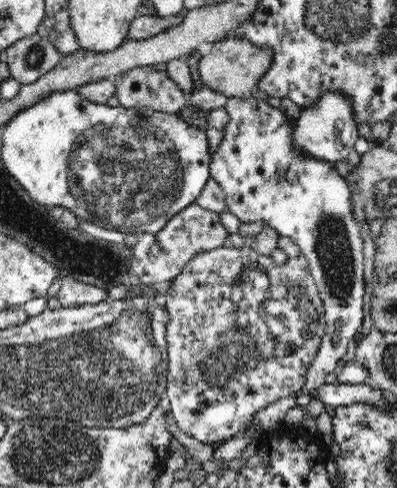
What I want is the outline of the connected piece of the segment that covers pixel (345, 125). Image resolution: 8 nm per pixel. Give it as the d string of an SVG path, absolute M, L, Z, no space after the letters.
M328 91L318 97L312 107L302 107L300 116L292 122L292 146L300 150L306 158L316 158L330 164L348 159L350 149L358 139L358 128L355 123L354 107L351 99L340 91Z

